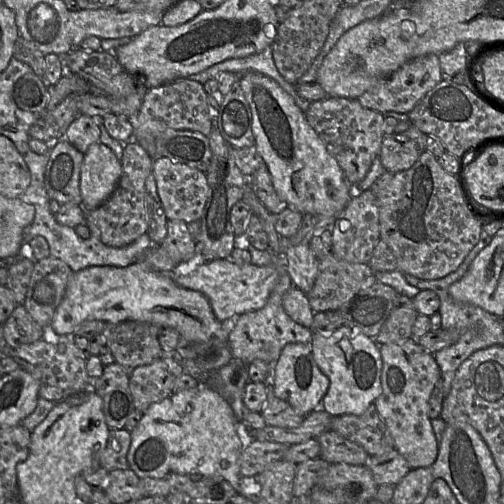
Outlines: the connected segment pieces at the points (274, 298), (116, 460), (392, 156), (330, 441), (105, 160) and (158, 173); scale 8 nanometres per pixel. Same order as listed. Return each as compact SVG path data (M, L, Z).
M246 235L235 236L235 247L247 249L251 254L251 263L257 266L273 265L277 269L278 279L271 291L266 304L255 311L238 315L230 323L230 333L227 339L232 357L250 363L259 359L265 363L277 362L280 353L288 343L310 344L313 332L295 322L285 311L282 305L283 294L292 286L292 280L287 271L287 258L285 252L273 253L270 250L258 250L253 247Z
M110 429L106 447L100 456L100 467L108 471L129 468L127 454L131 445L131 433L126 429Z
M415 126L403 133L385 135L378 158L386 172L411 168L426 151L428 135Z
M333 430L321 433L317 440L321 446L320 458L329 464L365 465L369 458L369 454L361 445L344 438Z
M102 143L89 146L81 169L80 191L84 210L104 204L115 191L122 165L110 148Z
M161 157L154 159L152 174L156 179L157 191L168 220L190 223L201 219L209 195L204 172L170 158Z

